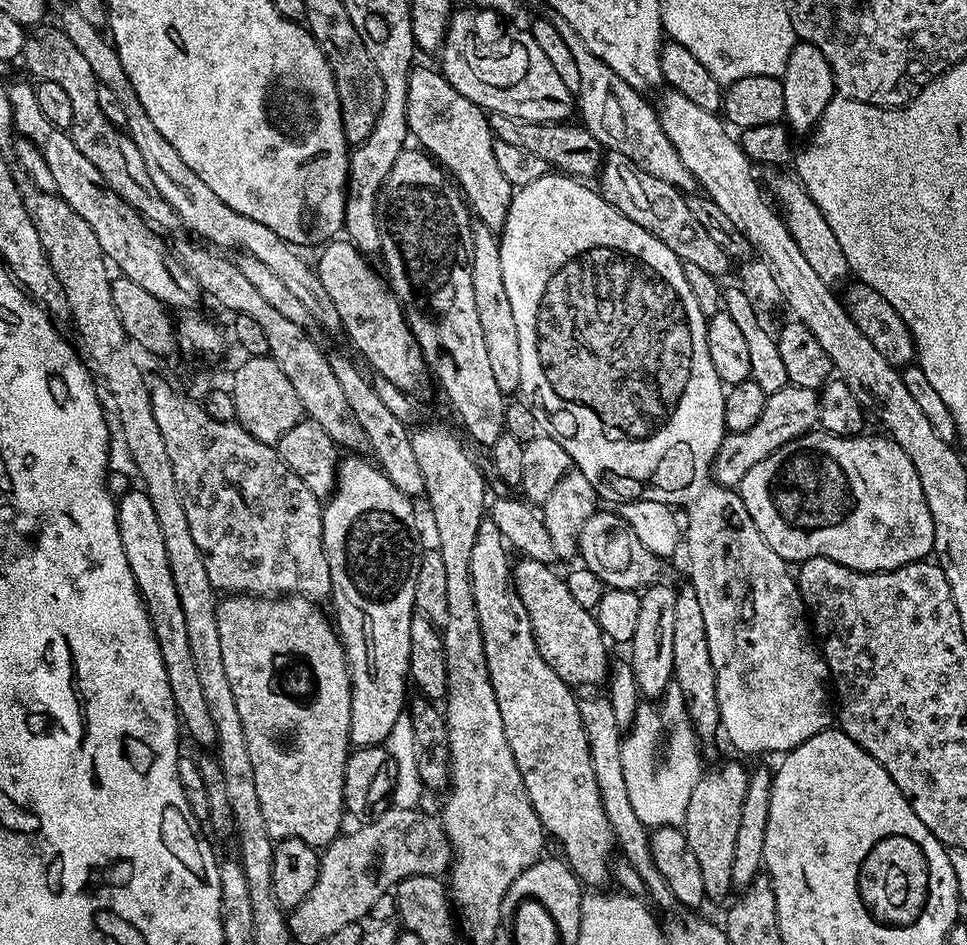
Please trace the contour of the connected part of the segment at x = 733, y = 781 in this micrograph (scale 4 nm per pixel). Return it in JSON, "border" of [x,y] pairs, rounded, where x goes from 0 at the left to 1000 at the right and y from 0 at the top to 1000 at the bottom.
{"border":[[[753,804],[741,813],[736,813],[727,818],[714,840],[714,849],[709,853],[709,866],[705,869],[705,877],[714,899],[722,908],[723,920],[726,921],[729,946],[733,953],[754,951],[753,944],[758,943],[755,920],[759,913],[759,891],[763,884],[763,870],[767,866],[767,849],[771,844],[774,835],[775,814],[769,814],[761,804]]]}

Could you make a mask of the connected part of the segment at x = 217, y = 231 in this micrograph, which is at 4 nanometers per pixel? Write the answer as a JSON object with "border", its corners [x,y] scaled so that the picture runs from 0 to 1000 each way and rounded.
{"border":[[[66,6],[63,11],[60,28],[69,36],[72,44],[81,49],[85,61],[89,61],[93,74],[97,74],[99,86],[114,91],[114,95],[118,95],[121,104],[125,106],[126,117],[130,120],[130,133],[127,139],[131,140],[132,145],[143,154],[143,163],[147,163],[147,171],[151,171],[155,193],[159,193],[159,197],[163,197],[163,205],[168,205],[168,210],[176,214],[176,218],[184,226],[187,238],[191,242],[194,240],[200,246],[198,247],[200,251],[208,250],[211,253],[208,255],[224,263],[242,262],[241,265],[247,265],[249,268],[262,270],[280,285],[280,289],[296,303],[298,308],[316,324],[336,352],[355,352],[356,345],[352,340],[350,326],[337,311],[326,283],[322,278],[317,279],[306,268],[309,266],[303,259],[287,252],[287,248],[283,248],[279,239],[271,239],[271,235],[263,235],[263,231],[254,231],[254,226],[238,222],[238,218],[234,218],[234,214],[230,214],[230,210],[225,210],[225,205],[221,205],[221,201],[217,201],[217,197],[213,197],[213,193],[209,193],[209,188],[205,188],[205,184],[201,184],[201,180],[196,180],[196,176],[188,171],[184,159],[180,159],[180,154],[176,154],[176,150],[168,146],[168,141],[160,135],[159,129],[155,129],[155,121],[147,116],[147,108],[143,108],[143,99],[139,99],[139,91],[134,91],[134,83],[130,83],[130,74],[126,71],[126,63],[122,61],[120,49],[115,41],[104,31],[93,28],[92,21],[85,19],[85,15],[81,15],[81,11],[72,6]]]}

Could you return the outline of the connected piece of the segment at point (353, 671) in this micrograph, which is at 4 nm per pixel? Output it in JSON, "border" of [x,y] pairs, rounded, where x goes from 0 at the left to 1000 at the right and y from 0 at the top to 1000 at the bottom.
{"border":[[[368,480],[361,485],[353,486],[352,494],[347,502],[347,514],[342,525],[338,526],[334,534],[335,551],[333,552],[333,565],[335,566],[335,585],[341,595],[341,616],[343,617],[343,629],[341,639],[347,642],[345,660],[350,666],[352,679],[356,684],[356,690],[360,693],[360,711],[364,714],[364,742],[362,743],[362,784],[368,792],[388,792],[400,784],[403,772],[407,772],[407,764],[419,757],[420,742],[423,740],[424,716],[422,706],[424,705],[424,658],[426,650],[430,647],[428,637],[428,620],[432,616],[432,595],[436,583],[436,575],[430,568],[430,542],[426,539],[427,530],[399,506],[399,502],[393,498],[388,490],[380,491],[371,487]]]}

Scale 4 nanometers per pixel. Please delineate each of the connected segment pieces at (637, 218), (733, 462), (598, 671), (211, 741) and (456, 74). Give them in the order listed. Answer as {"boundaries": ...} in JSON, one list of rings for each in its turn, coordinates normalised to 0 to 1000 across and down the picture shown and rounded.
{"boundaries":[[[[629,161],[626,164],[618,183],[619,190],[620,206],[627,214],[631,214],[631,218],[647,226],[651,235],[660,235],[664,243],[689,256],[689,260],[697,265],[702,275],[718,277],[718,281],[730,286],[730,290],[741,294],[748,293],[748,288],[752,286],[753,279],[755,280],[755,273],[747,265],[747,260],[743,260],[743,256],[738,256],[738,252],[730,248],[730,242],[722,236],[722,231],[718,231],[708,204],[703,200],[685,193],[685,188],[676,188],[676,184],[668,184],[668,180],[654,174],[651,167],[647,167],[647,163],[638,161]]],[[[815,406],[804,416],[791,418],[788,442],[784,442],[784,447],[780,447],[780,451],[776,451],[776,455],[753,457],[750,460],[738,492],[740,511],[760,517],[776,497],[776,493],[784,493],[784,489],[788,489],[788,485],[800,480],[800,476],[841,456],[847,447],[848,421],[845,412]]],[[[538,590],[533,594],[529,602],[529,619],[534,621],[534,631],[540,633],[540,641],[544,641],[544,650],[548,650],[548,662],[552,667],[552,675],[560,696],[587,725],[620,724],[630,719],[631,697],[629,698],[630,678],[625,668],[618,662],[615,651],[600,640],[600,635],[587,623],[587,618],[575,606],[576,602],[569,597],[562,597],[555,593]]],[[[141,519],[141,521],[132,521],[128,526],[123,526],[120,529],[120,551],[122,552],[122,567],[126,569],[126,582],[130,585],[130,595],[134,598],[134,607],[139,607],[139,616],[145,625],[147,637],[151,641],[151,650],[155,654],[155,662],[159,667],[159,675],[163,679],[163,688],[168,692],[168,701],[172,705],[172,717],[176,722],[176,734],[180,739],[180,747],[182,748],[182,757],[186,759],[186,765],[189,774],[199,778],[199,783],[203,787],[208,787],[211,794],[218,793],[223,786],[223,774],[221,772],[221,763],[217,760],[217,751],[213,748],[213,742],[209,734],[209,726],[205,719],[205,708],[201,705],[201,692],[196,688],[196,674],[192,668],[192,654],[188,651],[188,637],[184,637],[184,624],[180,620],[180,607],[176,607],[176,590],[172,590],[172,572],[168,570],[168,557],[163,557],[163,547],[159,544],[159,535],[155,531],[155,527],[148,519]]],[[[473,10],[468,14],[466,23],[463,25],[462,40],[459,41],[458,49],[453,56],[453,62],[455,62],[457,68],[455,69],[455,75],[458,77],[461,85],[465,87],[465,91],[468,91],[469,95],[474,96],[474,99],[481,101],[482,104],[485,104],[486,108],[490,108],[491,111],[498,114],[504,120],[508,121],[513,119],[523,121],[524,124],[540,125],[542,128],[556,128],[562,131],[586,128],[590,124],[588,122],[590,119],[593,122],[595,115],[594,99],[587,96],[586,92],[582,90],[581,83],[575,77],[574,71],[570,69],[569,61],[562,56],[559,49],[552,42],[549,33],[544,30],[538,32],[527,25],[521,25],[520,21],[522,20],[509,10]]]]}

